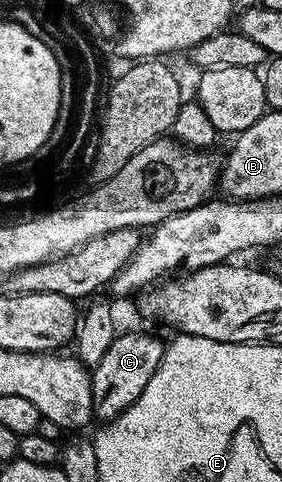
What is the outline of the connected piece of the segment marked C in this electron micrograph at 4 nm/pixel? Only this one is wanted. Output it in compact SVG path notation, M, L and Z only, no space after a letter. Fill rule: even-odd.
M127 331L116 334L109 349L91 371L91 392L93 393L93 416L100 424L111 422L123 412L126 407L133 405L137 397L149 385L149 377L161 365L164 340L155 335L146 335L143 331Z

